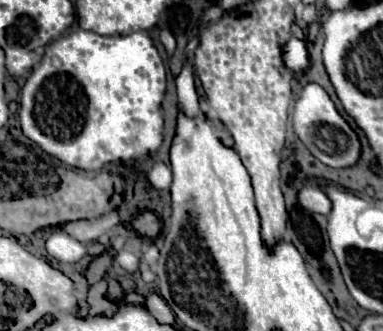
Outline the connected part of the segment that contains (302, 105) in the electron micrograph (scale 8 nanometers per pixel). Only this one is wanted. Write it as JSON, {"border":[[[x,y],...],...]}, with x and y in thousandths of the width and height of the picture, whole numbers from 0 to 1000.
{"border":[[[802,254],[786,272],[786,290],[770,308],[770,332],[765,332],[765,387],[786,417],[786,429],[812,453],[812,465],[864,508],[927,502],[943,477],[943,429],[932,417],[932,399],[880,338],[859,284],[828,254]]]}

